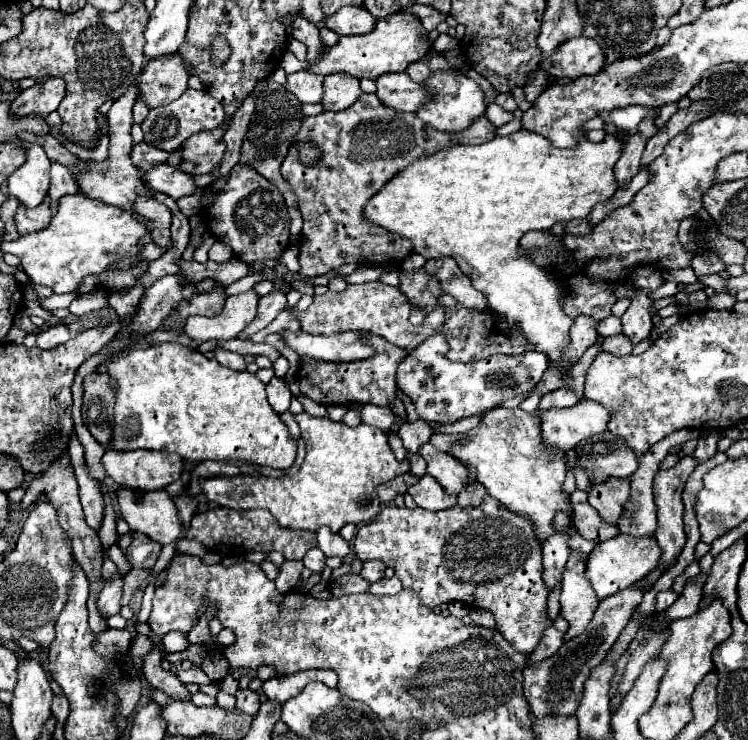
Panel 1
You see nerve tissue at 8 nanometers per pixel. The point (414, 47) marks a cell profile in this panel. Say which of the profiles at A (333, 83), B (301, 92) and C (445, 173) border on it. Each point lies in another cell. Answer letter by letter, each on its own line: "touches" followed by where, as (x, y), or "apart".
A: touches (343, 72)
B: touches (315, 72)
C: apart

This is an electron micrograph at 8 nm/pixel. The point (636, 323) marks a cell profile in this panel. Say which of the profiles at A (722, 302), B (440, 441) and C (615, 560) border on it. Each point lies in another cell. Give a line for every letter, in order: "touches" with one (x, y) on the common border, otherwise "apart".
A: apart
B: apart
C: apart

